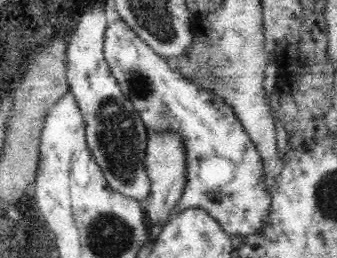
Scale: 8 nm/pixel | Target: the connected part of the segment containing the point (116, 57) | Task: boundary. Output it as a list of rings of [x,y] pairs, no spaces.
[[[120,17],[116,22],[108,23],[105,30],[103,42],[103,53],[106,62],[109,64],[112,76],[118,81],[119,88],[124,96],[132,102],[133,108],[140,114],[148,134],[155,132],[176,132],[182,136],[184,147],[186,148],[186,161],[188,178],[186,188],[176,205],[175,210],[169,216],[176,216],[182,210],[188,208],[202,208],[218,221],[218,225],[230,235],[248,237],[259,234],[270,214],[270,190],[264,183],[264,166],[258,150],[250,139],[248,133],[244,131],[242,123],[234,110],[224,103],[224,100],[216,97],[214,92],[196,85],[180,73],[176,72],[172,63],[161,57],[156,51],[148,46],[126,21]]]

